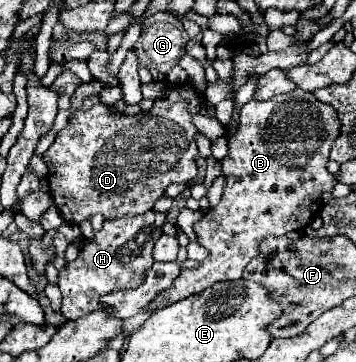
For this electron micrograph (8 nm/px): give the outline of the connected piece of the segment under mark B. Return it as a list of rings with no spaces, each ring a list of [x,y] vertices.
[[[292,90],[288,94],[274,96],[272,100],[258,102],[250,100],[240,108],[240,124],[238,132],[228,138],[230,142],[230,154],[222,160],[222,172],[226,178],[224,194],[220,198],[220,204],[210,210],[210,214],[204,214],[196,224],[194,232],[198,234],[198,242],[210,252],[210,256],[196,268],[188,272],[180,272],[180,276],[174,280],[174,284],[156,296],[154,302],[150,302],[146,308],[162,308],[172,302],[178,302],[186,296],[200,294],[202,290],[214,286],[216,282],[232,282],[242,276],[242,270],[246,264],[258,254],[258,246],[262,238],[266,236],[284,236],[288,232],[302,230],[316,218],[322,206],[322,194],[334,190],[336,178],[328,172],[328,154],[334,146],[334,140],[340,134],[340,122],[338,114],[330,104],[318,102],[314,98],[314,92],[306,90]]]

